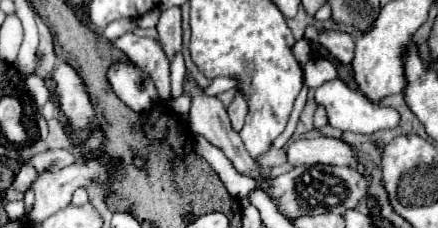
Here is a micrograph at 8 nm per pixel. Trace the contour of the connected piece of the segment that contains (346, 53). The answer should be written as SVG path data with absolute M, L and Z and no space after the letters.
M307 27L305 29L305 39L309 41L317 41L323 47L327 47L327 51L339 59L343 65L349 65L355 57L355 41L349 33L341 33L341 31L319 31L315 27Z

